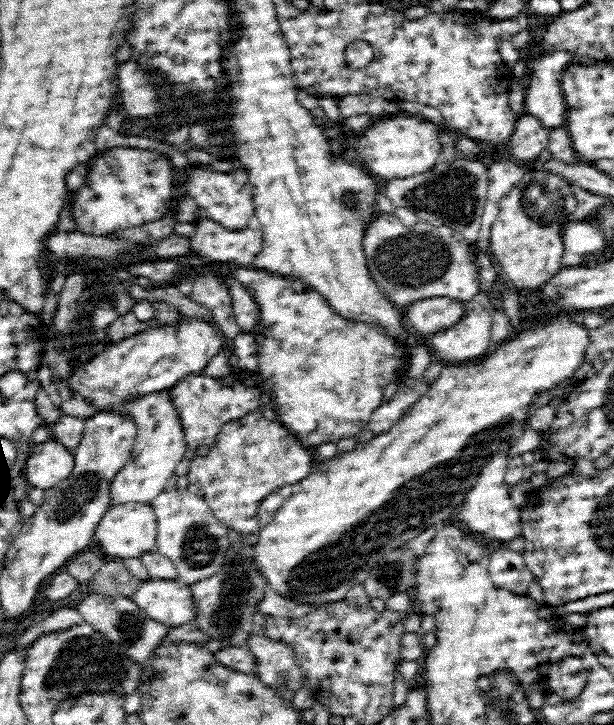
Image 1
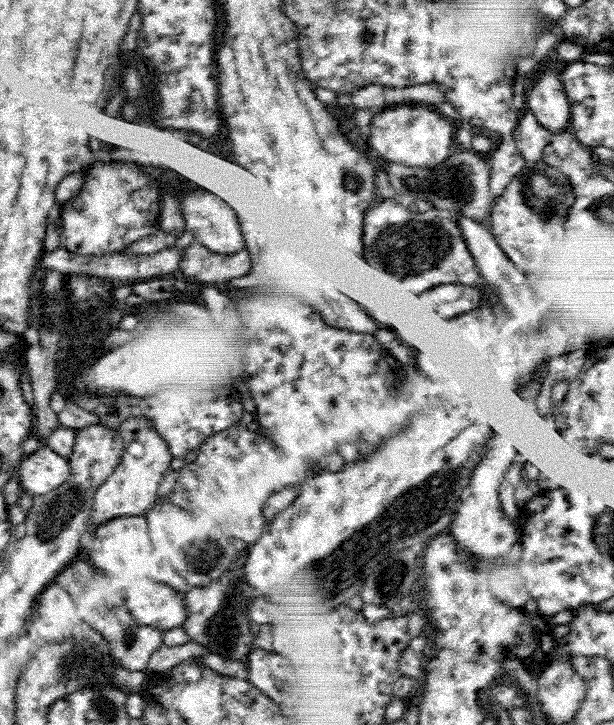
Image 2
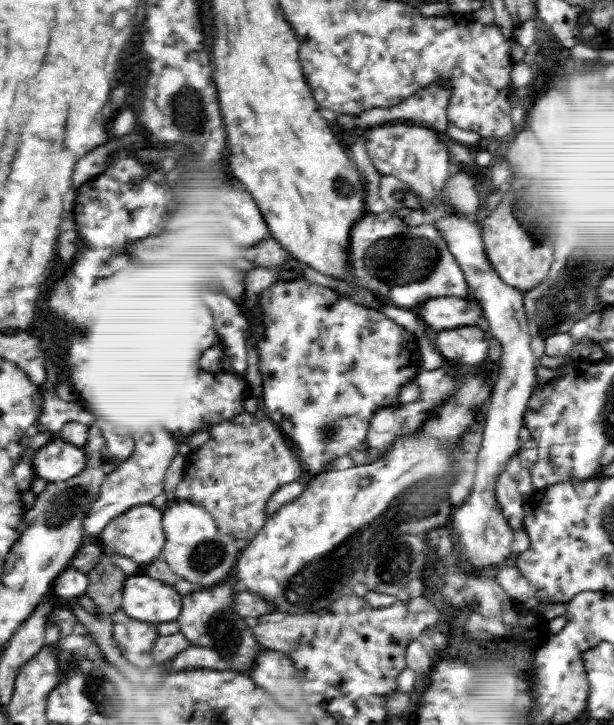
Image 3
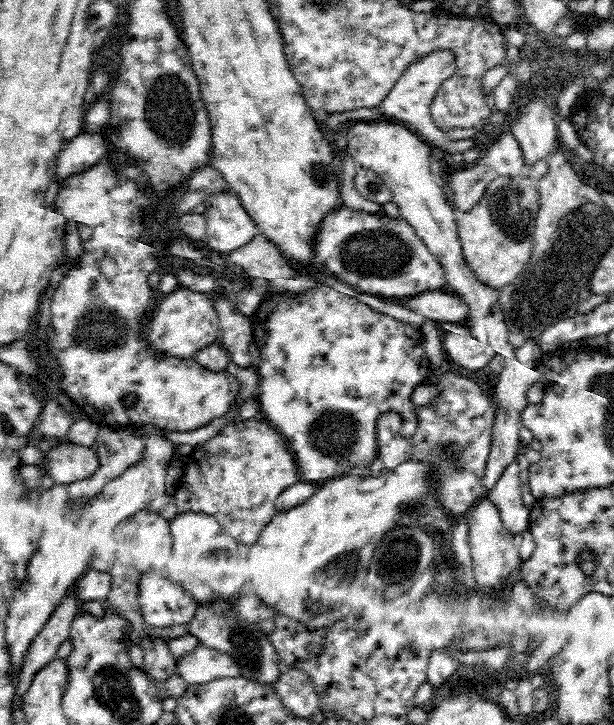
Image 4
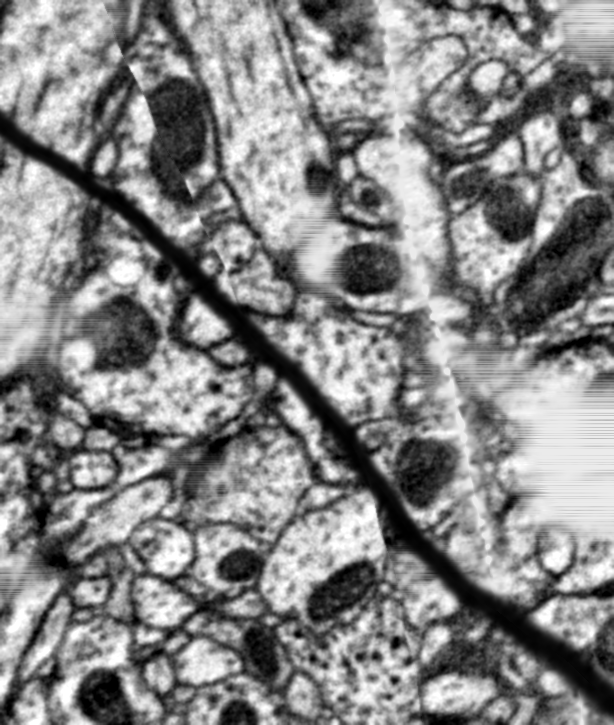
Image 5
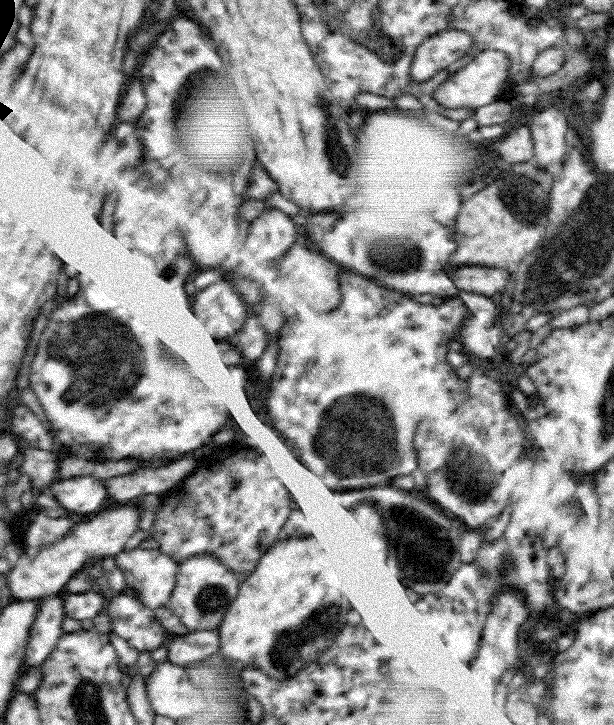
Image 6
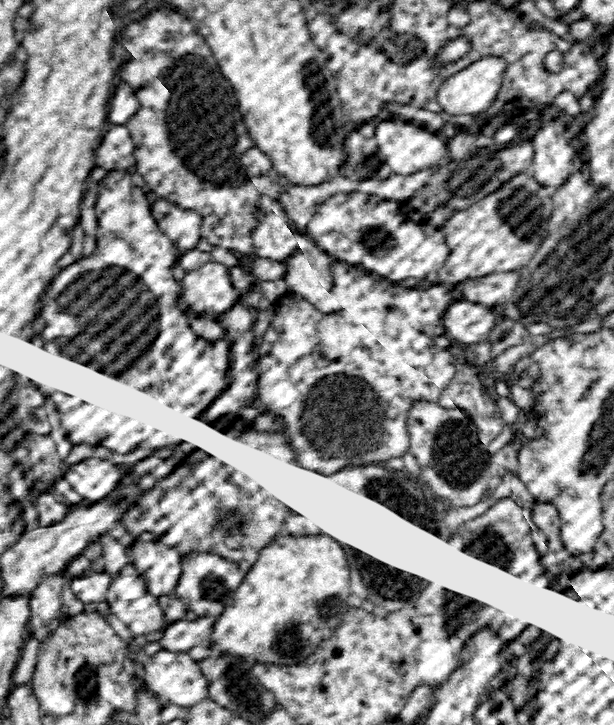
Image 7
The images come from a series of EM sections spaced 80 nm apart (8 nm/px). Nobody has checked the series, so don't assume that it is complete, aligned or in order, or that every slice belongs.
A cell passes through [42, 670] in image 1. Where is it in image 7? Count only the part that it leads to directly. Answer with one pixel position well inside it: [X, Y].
[25, 716]

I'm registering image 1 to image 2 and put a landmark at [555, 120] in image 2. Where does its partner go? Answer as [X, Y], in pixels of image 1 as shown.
[554, 127]

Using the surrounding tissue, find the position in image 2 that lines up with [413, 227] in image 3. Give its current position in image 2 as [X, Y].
[418, 214]

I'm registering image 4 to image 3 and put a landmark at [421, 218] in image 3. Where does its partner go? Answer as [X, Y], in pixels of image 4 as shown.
[402, 212]

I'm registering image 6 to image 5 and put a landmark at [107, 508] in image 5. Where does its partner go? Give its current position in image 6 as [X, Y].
[88, 531]

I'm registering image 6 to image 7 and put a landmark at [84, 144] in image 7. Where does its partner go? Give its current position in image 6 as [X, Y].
[90, 142]

